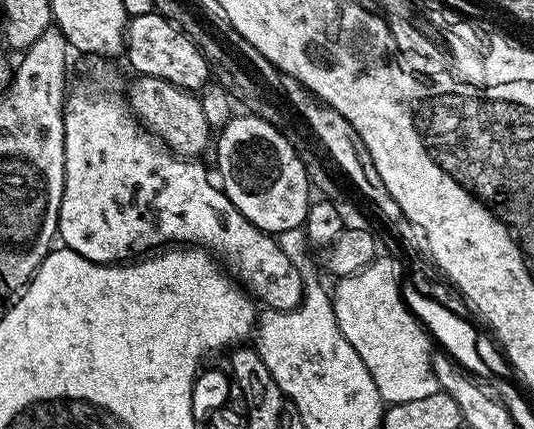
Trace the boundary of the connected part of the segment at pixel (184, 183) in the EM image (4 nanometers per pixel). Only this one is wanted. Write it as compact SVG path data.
M94 63L98 65L90 65L86 69L86 74L79 79L78 82L69 86L66 95L66 106L64 107L64 167L66 168L66 186L62 192L62 202L60 203L60 211L58 212L58 237L61 244L67 249L76 251L76 255L84 255L84 259L95 261L101 265L111 263L122 263L127 259L133 258L135 255L145 254L147 251L154 251L159 248L161 241L170 241L166 243L189 243L194 247L201 247L215 255L217 255L228 266L229 272L259 302L263 301L266 309L297 309L302 303L302 286L304 284L304 274L295 267L292 259L288 259L288 255L284 255L284 251L278 246L277 240L271 234L258 230L256 226L248 221L232 205L228 195L217 184L214 185L206 178L206 169L198 159L187 159L185 157L177 157L176 154L169 152L163 141L154 136L149 129L143 127L138 118L134 116L127 98L122 97L116 90L121 87L122 81L118 78L118 73L113 69L110 63Z

